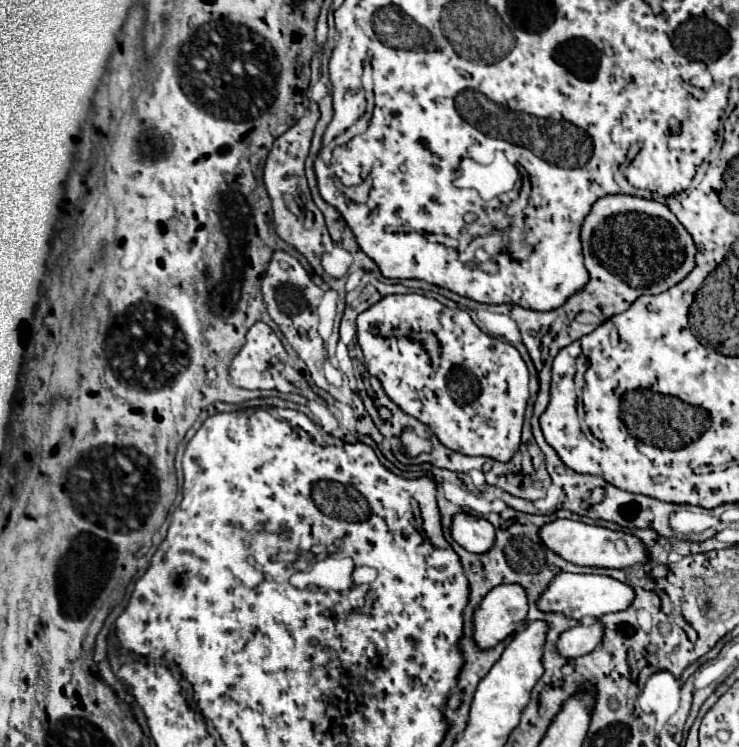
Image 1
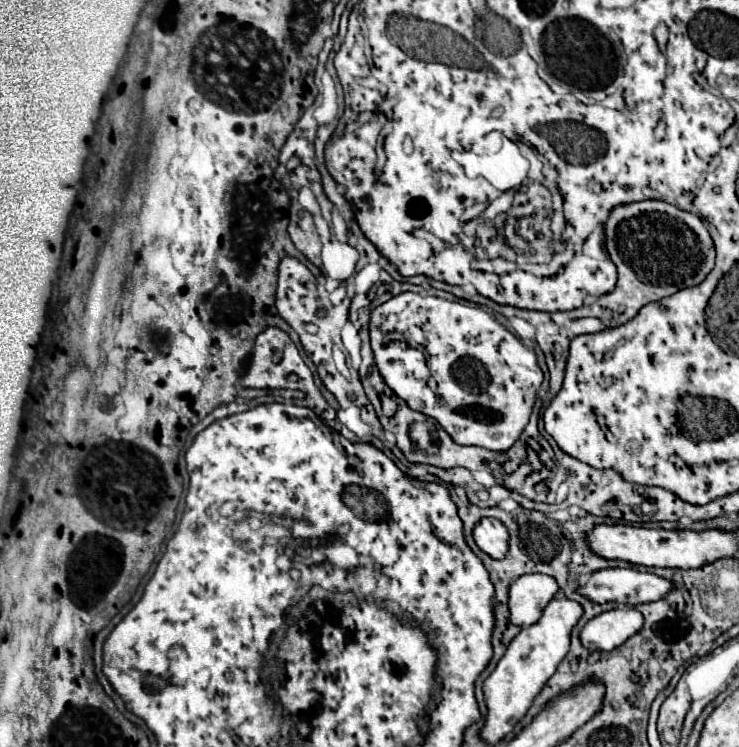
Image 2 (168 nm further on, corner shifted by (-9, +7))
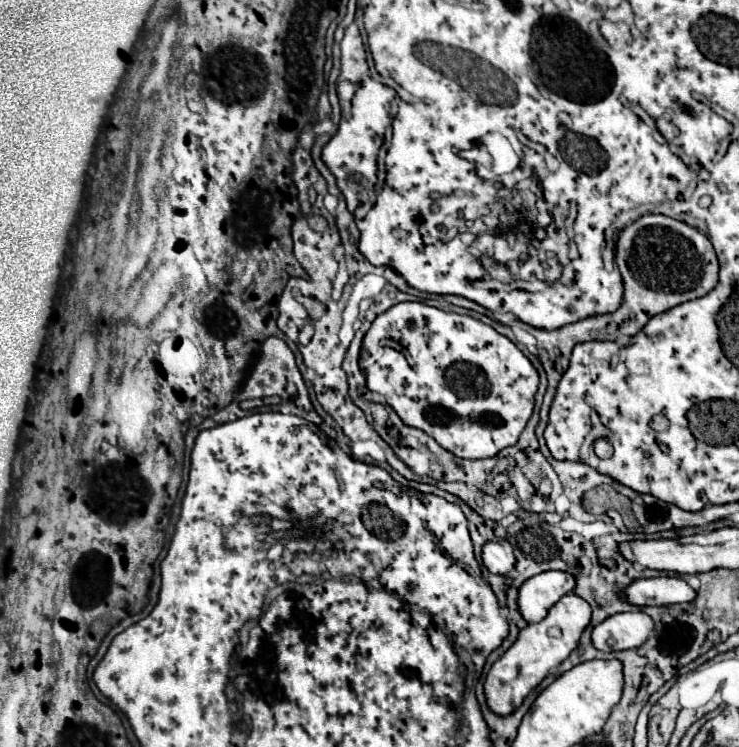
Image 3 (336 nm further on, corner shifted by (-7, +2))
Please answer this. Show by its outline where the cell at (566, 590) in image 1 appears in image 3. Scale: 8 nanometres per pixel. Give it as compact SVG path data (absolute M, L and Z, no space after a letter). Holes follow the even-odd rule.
M653 577L653 579L635 579L629 583L621 597L631 605L673 605L687 603L695 599L695 591L679 577Z

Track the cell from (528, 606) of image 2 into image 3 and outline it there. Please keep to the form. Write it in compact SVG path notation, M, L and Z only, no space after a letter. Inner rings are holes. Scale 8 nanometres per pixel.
M545 571L533 575L519 587L519 611L527 623L539 623L551 605L575 589L575 579L563 571Z

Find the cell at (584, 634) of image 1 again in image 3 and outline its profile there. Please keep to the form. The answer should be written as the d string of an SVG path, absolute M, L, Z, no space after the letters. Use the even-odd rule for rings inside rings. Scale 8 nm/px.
M643 611L631 613L615 613L607 617L603 623L593 627L591 641L599 651L623 651L631 647L639 647L647 641L653 631L653 621ZM611 641L611 647L609 647Z

